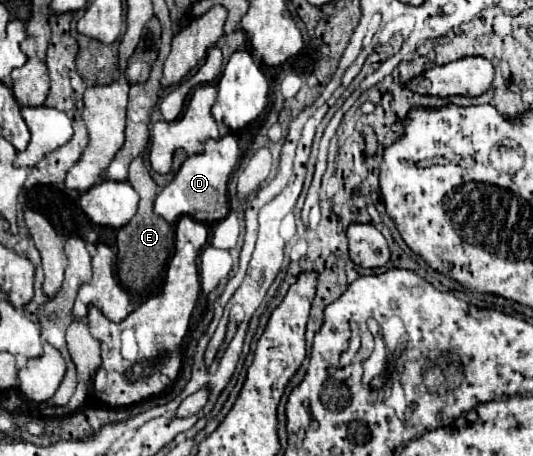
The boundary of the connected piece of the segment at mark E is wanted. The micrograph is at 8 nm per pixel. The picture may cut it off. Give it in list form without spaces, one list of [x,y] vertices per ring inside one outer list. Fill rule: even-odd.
[[[140,157],[132,159],[128,181],[138,191],[140,205],[138,205],[138,213],[134,215],[134,219],[130,219],[130,223],[118,231],[118,237],[116,237],[116,245],[118,245],[116,273],[118,273],[120,283],[126,289],[140,291],[140,289],[148,287],[154,281],[154,277],[166,267],[166,263],[174,251],[174,233],[172,233],[172,225],[154,213],[154,199],[158,195],[158,185],[150,177],[150,173]]]

